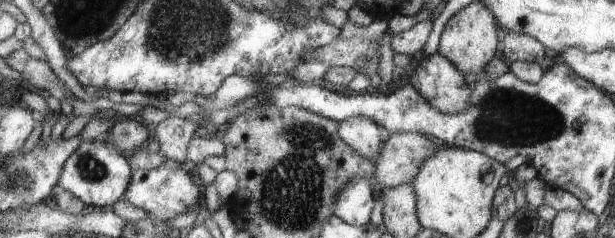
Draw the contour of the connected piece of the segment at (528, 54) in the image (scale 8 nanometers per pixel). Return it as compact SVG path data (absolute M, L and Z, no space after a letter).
M503 31L501 37L501 54L511 63L515 61L543 62L548 66L553 62L549 61L546 57L547 47L532 36Z

